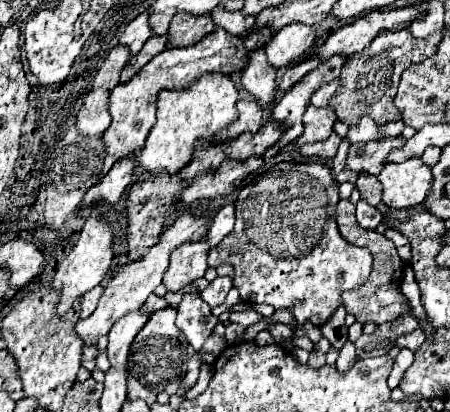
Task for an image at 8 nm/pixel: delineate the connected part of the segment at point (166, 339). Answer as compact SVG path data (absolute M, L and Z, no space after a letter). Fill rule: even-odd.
M172 306L150 314L144 328L136 334L134 346L132 346L134 352L128 358L128 374L134 376L140 384L144 384L154 394L166 392L168 396L174 396L186 374L186 360L188 360L186 344L188 342L184 334L180 334L180 330L176 328L174 320L176 320L176 308Z

